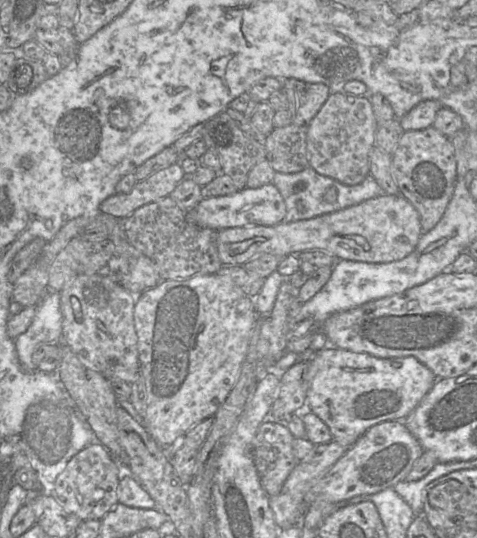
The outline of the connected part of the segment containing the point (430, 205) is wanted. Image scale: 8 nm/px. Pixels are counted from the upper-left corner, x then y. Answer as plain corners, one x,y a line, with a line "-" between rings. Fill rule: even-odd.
432,126
405,131
391,157
399,194
418,211
422,232
431,230
443,216
455,188
457,163
450,138

